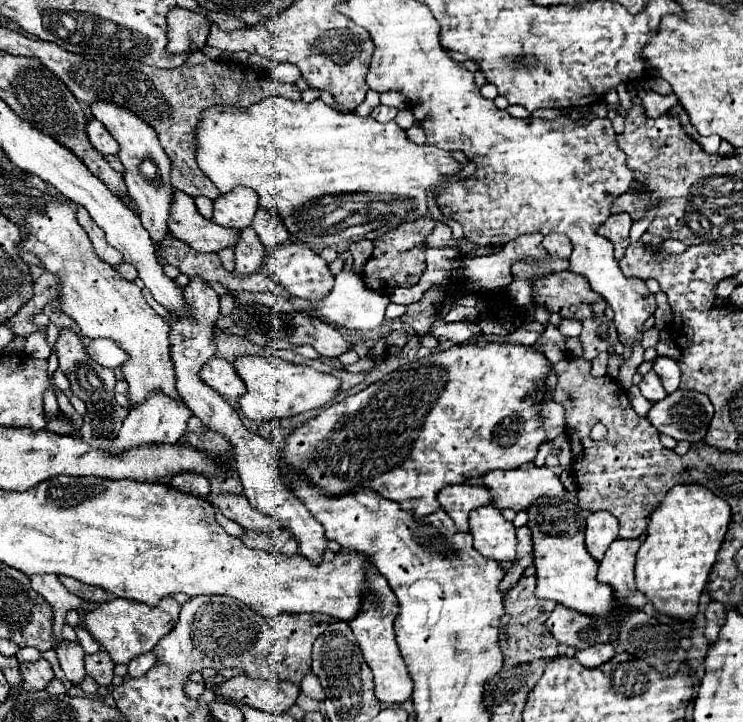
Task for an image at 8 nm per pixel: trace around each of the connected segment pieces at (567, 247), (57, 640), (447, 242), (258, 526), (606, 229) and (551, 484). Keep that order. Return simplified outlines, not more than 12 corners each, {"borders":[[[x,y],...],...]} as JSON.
{"borders":[[[564,234],[544,236],[552,258],[568,258],[572,244]],[[56,574],[28,576],[54,610],[54,650],[62,644],[64,616],[86,606]],[[436,220],[426,248],[454,246],[448,224]],[[210,494],[208,502],[246,530],[278,532],[244,494]],[[612,214],[598,234],[614,244],[620,260],[630,244],[632,220],[628,214]],[[546,466],[492,470],[496,508],[528,510],[540,498],[576,500]]]}

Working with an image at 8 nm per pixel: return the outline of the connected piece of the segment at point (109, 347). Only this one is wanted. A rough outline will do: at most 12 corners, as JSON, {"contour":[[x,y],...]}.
{"contour":[[90,340],[88,354],[106,368],[122,368],[128,354],[112,340]]}

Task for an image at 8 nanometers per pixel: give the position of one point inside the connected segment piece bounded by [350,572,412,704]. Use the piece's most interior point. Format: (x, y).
(372, 627)

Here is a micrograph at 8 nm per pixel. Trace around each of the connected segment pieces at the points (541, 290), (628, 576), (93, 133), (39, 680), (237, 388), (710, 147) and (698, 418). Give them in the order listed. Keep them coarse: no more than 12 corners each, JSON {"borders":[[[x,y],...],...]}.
{"borders":[[[570,270],[536,276],[534,302],[562,318],[602,316],[606,300]],[[618,538],[600,562],[598,580],[610,582],[622,608],[640,610],[634,586],[638,538]],[[90,118],[90,142],[102,154],[118,154],[118,142],[106,126]],[[44,658],[20,664],[24,690],[44,690],[54,678]],[[210,358],[200,378],[220,396],[240,398],[246,386],[224,358]],[[700,136],[698,144],[708,154],[718,154],[720,136]],[[676,390],[654,402],[648,422],[674,440],[700,442],[710,398]]]}

